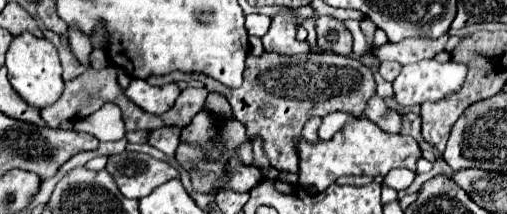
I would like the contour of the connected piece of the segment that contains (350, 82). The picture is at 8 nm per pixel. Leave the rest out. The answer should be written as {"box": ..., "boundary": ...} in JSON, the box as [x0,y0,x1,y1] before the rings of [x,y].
{"box":[185,53,375,173],"boundary":[[[265,53],[261,57],[249,55],[243,85],[239,89],[229,89],[205,75],[185,75],[185,81],[191,79],[201,81],[207,91],[217,91],[227,97],[235,119],[247,125],[247,137],[261,137],[269,165],[281,173],[295,173],[299,167],[295,139],[307,119],[325,117],[333,111],[361,117],[367,101],[375,95],[373,71],[359,59],[335,53],[301,53],[289,57],[275,53]]]}

